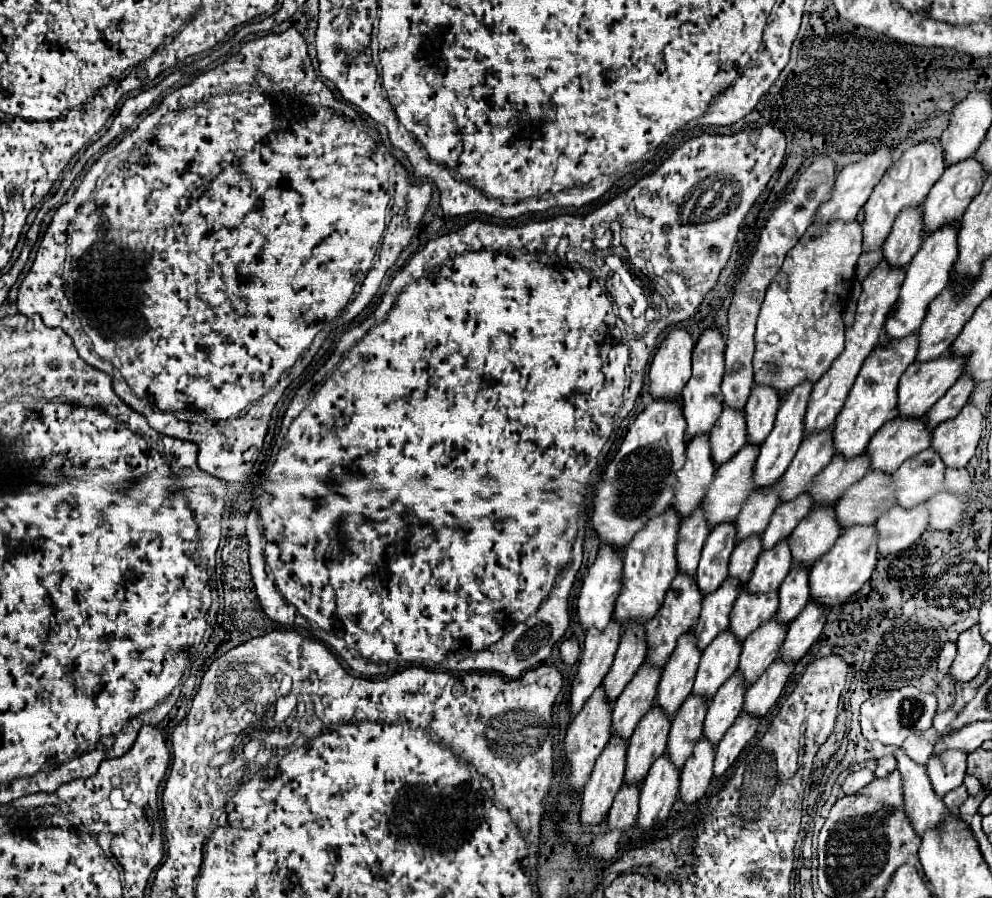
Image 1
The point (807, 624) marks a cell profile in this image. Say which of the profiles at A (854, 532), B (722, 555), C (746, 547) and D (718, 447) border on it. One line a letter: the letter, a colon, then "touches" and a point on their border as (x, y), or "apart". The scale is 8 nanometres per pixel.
A: touches (819, 603)
B: apart
C: apart
D: apart

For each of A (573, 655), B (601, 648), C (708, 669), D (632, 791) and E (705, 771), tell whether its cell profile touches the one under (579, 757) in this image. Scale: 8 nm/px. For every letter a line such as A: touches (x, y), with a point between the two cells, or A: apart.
A: apart
B: touches (586, 700)
C: apart
D: apart
E: apart

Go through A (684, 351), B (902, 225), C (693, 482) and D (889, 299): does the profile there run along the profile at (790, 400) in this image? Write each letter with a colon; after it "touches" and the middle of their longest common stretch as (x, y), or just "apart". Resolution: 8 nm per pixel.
A: apart
B: apart
C: apart
D: touches (806, 409)

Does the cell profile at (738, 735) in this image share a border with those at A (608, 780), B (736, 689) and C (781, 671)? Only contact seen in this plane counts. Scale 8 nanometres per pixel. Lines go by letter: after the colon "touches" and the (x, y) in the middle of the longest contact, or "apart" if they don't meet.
A: apart
B: touches (728, 728)
C: touches (751, 713)

